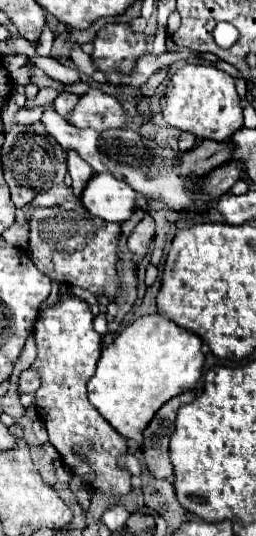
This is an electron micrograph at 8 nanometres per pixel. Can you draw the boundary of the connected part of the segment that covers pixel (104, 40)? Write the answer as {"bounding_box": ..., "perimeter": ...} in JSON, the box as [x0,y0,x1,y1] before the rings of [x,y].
{"bounding_box":[91,23,147,75],"perimeter":[[[109,23],[105,25],[95,41],[95,51],[91,53],[97,71],[117,71],[131,75],[135,61],[147,55],[147,37],[135,33],[129,23]]]}

